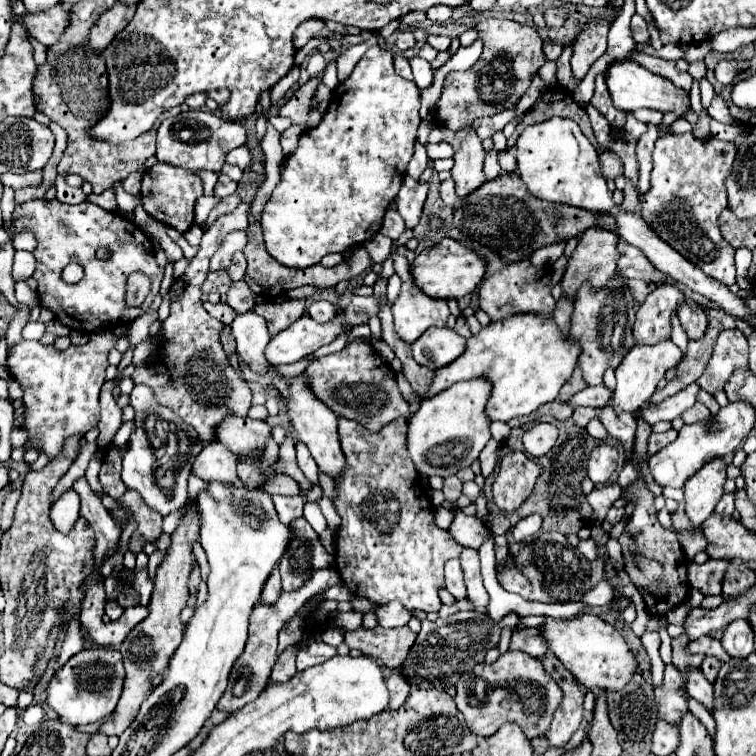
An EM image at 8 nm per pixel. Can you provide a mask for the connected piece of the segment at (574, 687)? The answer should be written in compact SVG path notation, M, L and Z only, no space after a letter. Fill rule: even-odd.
M545 653L543 667L563 691L561 705L553 715L553 721L549 731L545 733L545 739L549 741L551 747L565 747L571 735L579 729L583 721L583 693L579 691L579 685L573 673L569 673L553 653Z

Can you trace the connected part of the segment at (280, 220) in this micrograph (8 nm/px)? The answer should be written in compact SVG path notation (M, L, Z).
M379 47L365 51L351 77L339 83L333 95L337 95L337 99L331 101L319 127L301 135L299 147L287 159L283 177L261 217L269 255L273 255L279 263L295 269L311 267L327 253L343 253L351 247L359 247L379 233L385 209L391 199L397 197L405 177L421 121L421 97L417 85L399 77L393 69L391 51L383 51Z

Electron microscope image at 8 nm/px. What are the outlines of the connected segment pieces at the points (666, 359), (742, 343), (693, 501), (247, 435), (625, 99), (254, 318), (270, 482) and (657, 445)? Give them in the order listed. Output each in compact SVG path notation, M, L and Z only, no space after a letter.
M665 339L657 345L635 345L621 361L621 365L617 367L615 375L617 375L617 387L615 387L615 393L613 393L613 399L611 399L611 407L617 411L617 413L623 413L623 411L637 411L641 409L649 399L651 395L655 393L657 389L657 383L663 379L665 371L667 369L673 369L679 365L683 353L681 349L671 341L671 339Z
M739 329L721 331L705 373L699 377L701 389L715 393L723 389L735 367L747 365L747 339Z
M713 459L705 463L705 467L697 471L697 475L691 475L685 481L685 513L695 527L699 527L713 513L717 501L721 499L727 479L725 467L727 463L723 459Z
M225 417L217 427L217 443L225 445L237 455L263 455L267 439L271 437L271 427L263 421L249 417Z
M613 61L607 71L607 87L609 87L609 95L613 99L613 105L621 111L637 111L643 107L649 109L657 109L657 111L677 111L679 115L685 115L689 111L689 95L681 89L677 89L669 79L653 75L651 71L647 71L645 67L641 67L635 61Z
M249 311L237 315L231 327L233 327L233 337L237 341L239 357L249 365L253 373L265 375L269 371L269 361L265 359L265 347L271 341L265 319L255 311Z
M276 475L269 478L267 481L265 481L265 484L263 483L261 490L270 495L300 495L300 487L298 483L293 478L287 475Z
M669 429L667 433L651 433L649 437L649 447L647 447L647 455L655 455L659 449L663 449L665 445L669 445L673 439L677 439L677 431Z

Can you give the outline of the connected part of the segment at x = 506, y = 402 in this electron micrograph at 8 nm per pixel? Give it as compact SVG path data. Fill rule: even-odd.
M513 315L513 319L483 327L467 341L467 349L459 359L437 369L429 395L437 395L437 391L443 391L457 381L487 377L493 383L487 417L491 421L509 421L551 403L559 395L559 389L571 379L579 355L579 343L573 341L571 333L563 333L553 317L537 319L535 315Z

